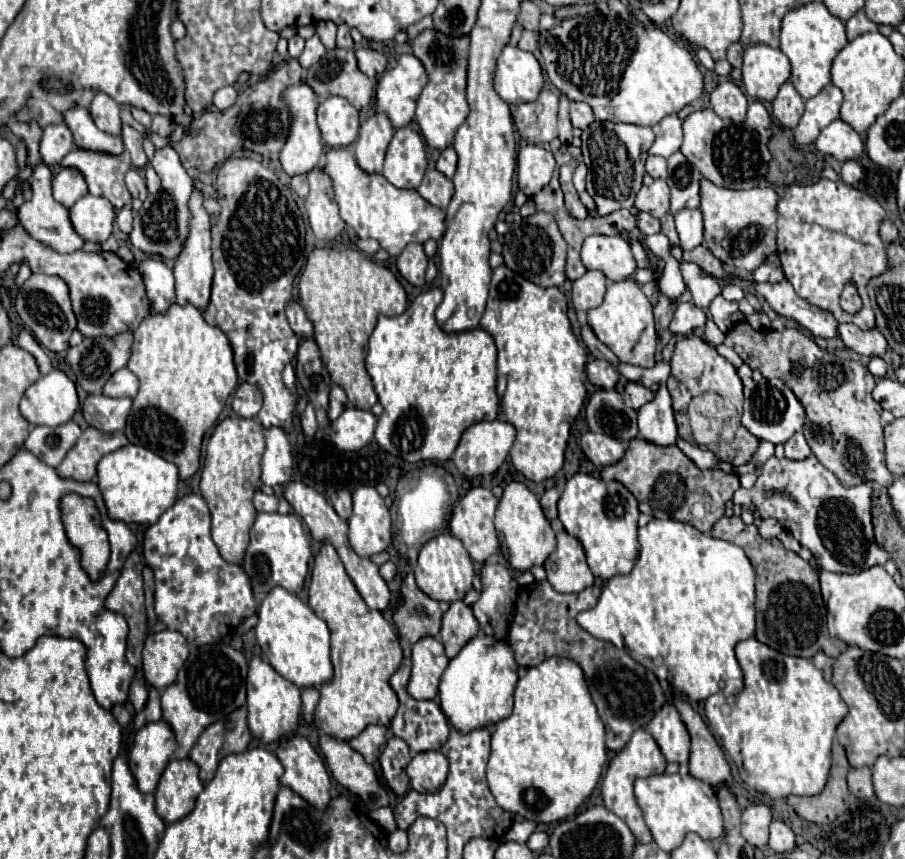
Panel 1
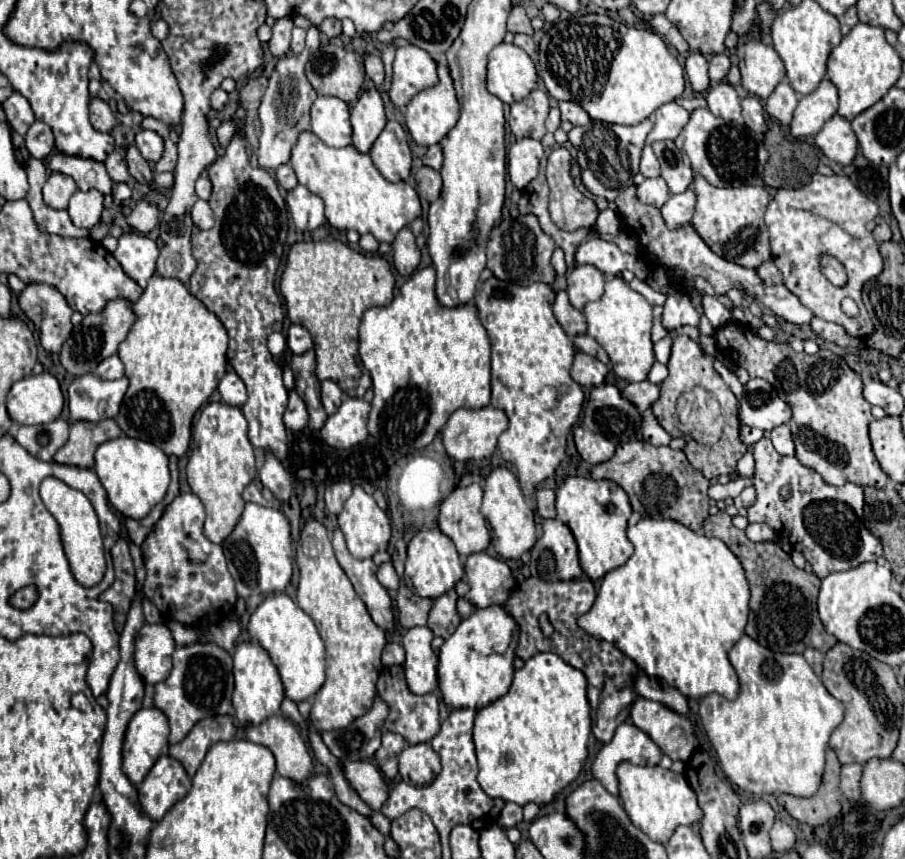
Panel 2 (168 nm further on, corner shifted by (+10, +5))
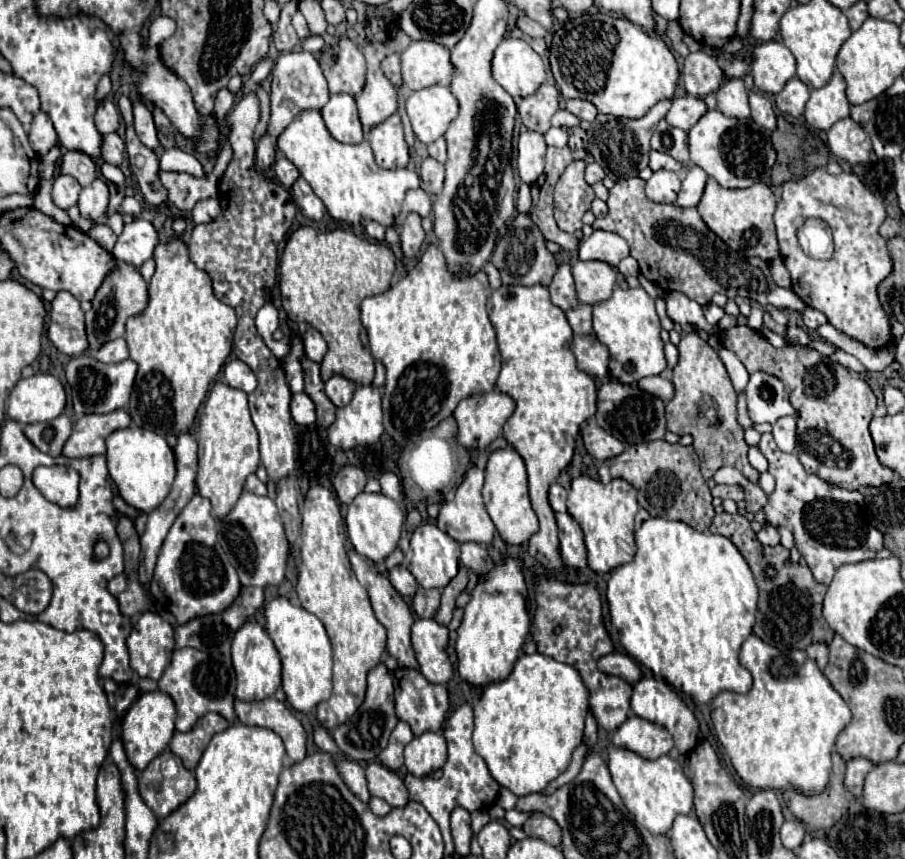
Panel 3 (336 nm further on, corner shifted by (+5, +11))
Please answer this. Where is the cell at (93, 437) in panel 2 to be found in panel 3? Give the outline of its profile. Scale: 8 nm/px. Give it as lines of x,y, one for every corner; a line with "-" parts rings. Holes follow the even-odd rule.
124,409
106,415
84,415
74,423
74,431
64,445
62,455
70,459
104,455
104,439
118,429
126,429
130,425
130,415

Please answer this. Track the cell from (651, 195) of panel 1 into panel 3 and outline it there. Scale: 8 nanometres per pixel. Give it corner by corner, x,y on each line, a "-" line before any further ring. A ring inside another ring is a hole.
656,171
646,181
646,195
656,203
676,203
676,195
680,191
680,177
674,171

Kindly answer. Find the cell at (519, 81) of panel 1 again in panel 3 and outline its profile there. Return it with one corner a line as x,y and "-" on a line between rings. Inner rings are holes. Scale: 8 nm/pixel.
504,39
494,51
492,77
516,99
534,93
546,81
546,69
524,39

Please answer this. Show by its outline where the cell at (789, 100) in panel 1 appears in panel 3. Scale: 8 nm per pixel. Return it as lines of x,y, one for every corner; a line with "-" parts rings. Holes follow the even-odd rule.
792,77
784,85
784,89
776,95
776,107
782,113
788,113
792,117
798,117
798,115
802,115
808,97
810,97
810,89
798,77

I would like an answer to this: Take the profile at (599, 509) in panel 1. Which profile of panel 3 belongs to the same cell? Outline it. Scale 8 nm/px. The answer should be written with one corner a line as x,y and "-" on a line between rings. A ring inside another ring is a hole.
580,475
572,479
570,495
568,495
568,513
580,523
584,531
584,541
588,549
588,567
596,573
608,573
628,561
632,561
636,553
634,543
634,515
638,511
636,489
622,479
614,479
610,483
596,481
588,475

